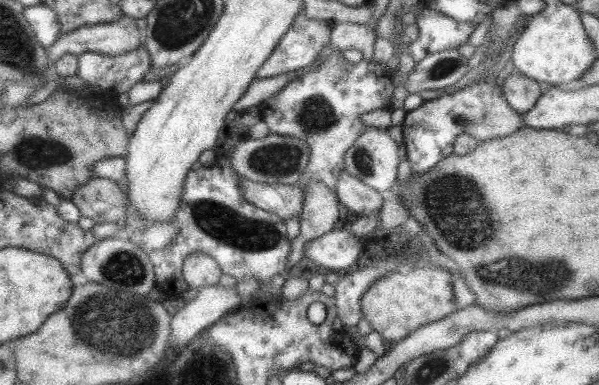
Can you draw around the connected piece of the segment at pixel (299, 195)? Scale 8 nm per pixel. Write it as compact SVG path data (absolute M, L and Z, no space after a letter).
M239 177L242 198L282 219L300 216L304 194L297 184L265 184Z

